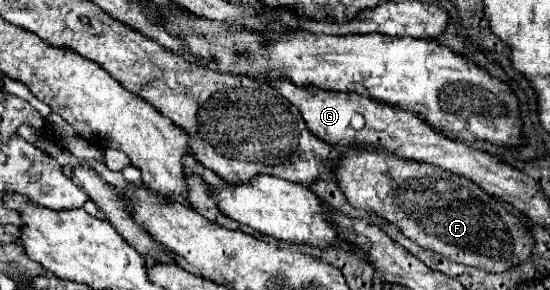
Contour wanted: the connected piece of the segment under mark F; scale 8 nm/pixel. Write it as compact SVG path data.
M360 148L358 154L356 150L344 152L332 174L352 206L380 214L398 226L412 242L460 264L502 274L510 264L516 266L524 262L534 246L534 238L524 228L524 222L514 216L504 202L472 180L438 166L398 158L386 150L372 152Z

